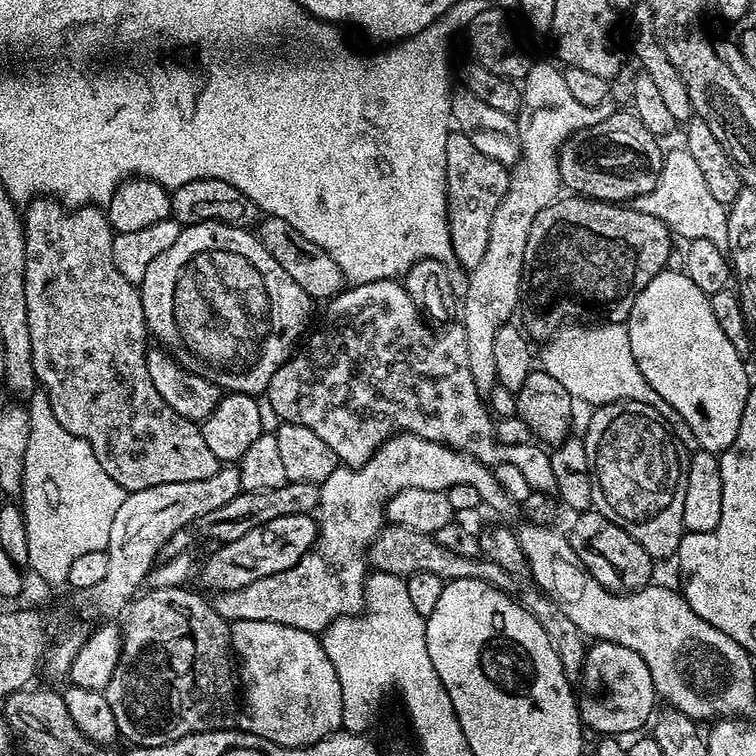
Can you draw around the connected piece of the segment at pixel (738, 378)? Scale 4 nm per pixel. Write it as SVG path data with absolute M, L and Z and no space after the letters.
M662 271L637 294L632 309L626 313L626 327L630 350L653 393L665 400L663 403L679 417L683 427L694 434L703 451L722 454L732 445L734 438L738 438L750 381L744 369L745 361L738 350L730 346L726 334L722 334L714 319L714 310L710 310L708 297L683 272Z

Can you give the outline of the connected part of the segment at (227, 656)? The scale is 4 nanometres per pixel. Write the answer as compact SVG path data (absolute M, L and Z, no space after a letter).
M188 586L153 588L127 609L128 621L122 624L118 666L103 694L106 702L110 702L110 710L114 710L120 736L137 748L166 746L192 732L217 732L232 728L235 720L237 723L238 680L234 675L229 621L220 617L209 601L207 604L190 589Z

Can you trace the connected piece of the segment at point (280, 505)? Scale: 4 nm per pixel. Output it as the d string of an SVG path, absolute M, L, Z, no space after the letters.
M289 482L261 492L241 492L226 502L226 506L218 506L218 510L210 510L210 514L202 514L194 525L197 537L205 536L208 540L217 540L217 545L223 546L242 538L254 526L262 526L262 522L274 522L274 518L282 518L286 514L315 513L320 506L320 485L310 482Z

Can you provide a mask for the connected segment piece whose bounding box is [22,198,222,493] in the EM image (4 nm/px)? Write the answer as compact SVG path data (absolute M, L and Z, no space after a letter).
M36 198L23 209L22 219L30 350L34 374L39 387L48 396L54 418L91 446L98 458L98 466L102 466L102 470L106 470L125 493L210 478L222 462L210 451L210 446L206 446L200 424L170 410L170 406L162 402L162 394L154 390L148 369L150 333L144 320L140 290L137 285L126 282L114 266L114 233L105 209L100 206L70 209L58 200Z

